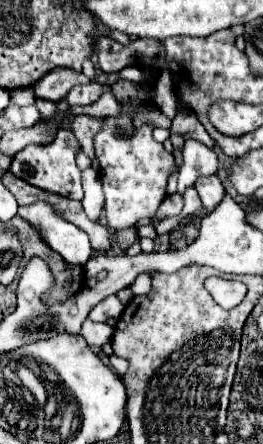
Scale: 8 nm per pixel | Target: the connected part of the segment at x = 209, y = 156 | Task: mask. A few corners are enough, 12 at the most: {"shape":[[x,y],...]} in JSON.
{"shape":[[188,139],[183,148],[177,192],[199,176],[215,174],[215,148]]}

